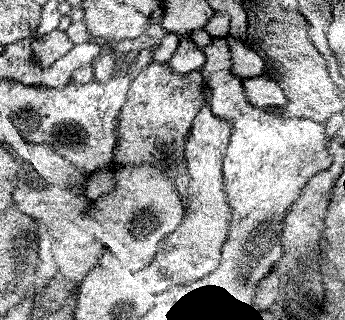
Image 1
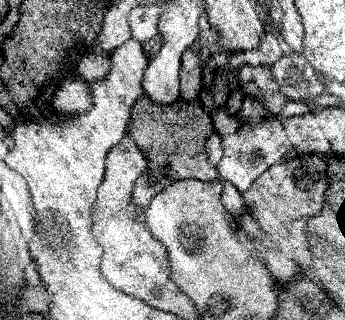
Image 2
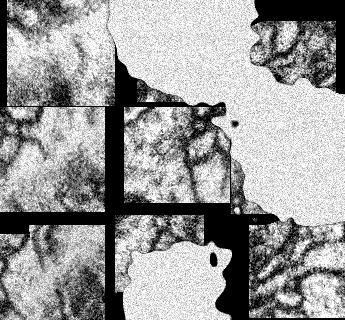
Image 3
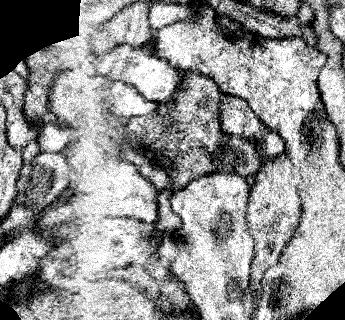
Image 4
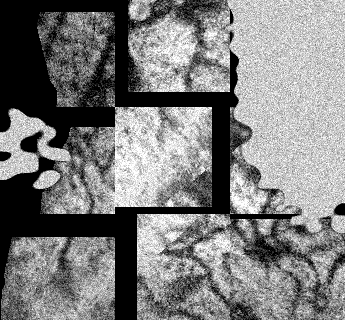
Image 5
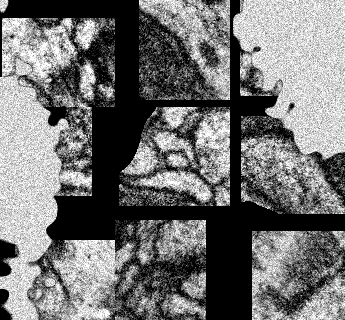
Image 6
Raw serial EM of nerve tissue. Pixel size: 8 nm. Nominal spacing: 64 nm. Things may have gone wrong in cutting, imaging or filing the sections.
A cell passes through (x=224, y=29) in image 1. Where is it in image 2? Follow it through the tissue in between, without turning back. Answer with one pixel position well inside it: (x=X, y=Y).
(x=143, y=18)

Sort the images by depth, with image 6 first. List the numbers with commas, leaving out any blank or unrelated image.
6, 3, 5, 4, 2, 1

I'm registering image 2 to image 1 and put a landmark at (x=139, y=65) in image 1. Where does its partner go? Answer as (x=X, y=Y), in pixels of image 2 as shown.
(x=205, y=88)

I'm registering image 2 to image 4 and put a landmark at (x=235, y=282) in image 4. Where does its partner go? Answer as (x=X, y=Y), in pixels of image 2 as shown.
(x=212, y=298)

